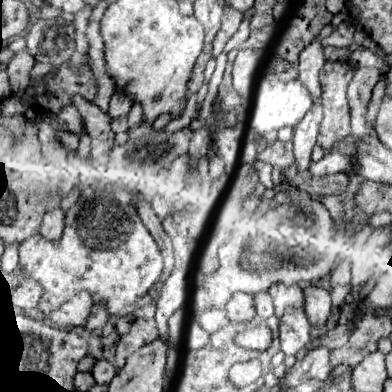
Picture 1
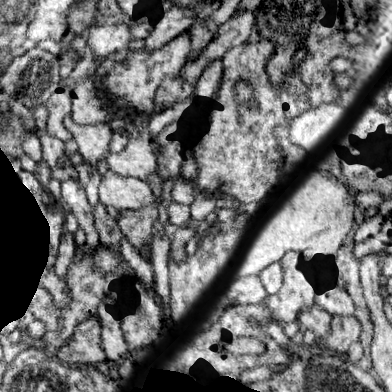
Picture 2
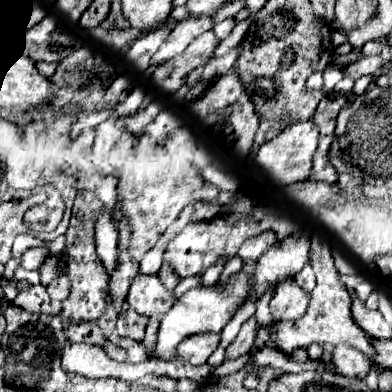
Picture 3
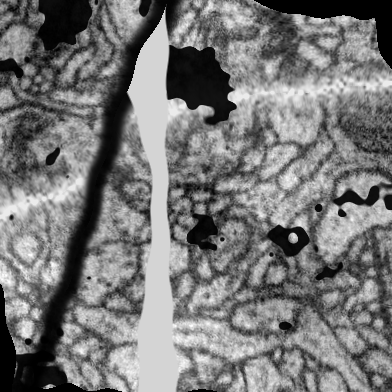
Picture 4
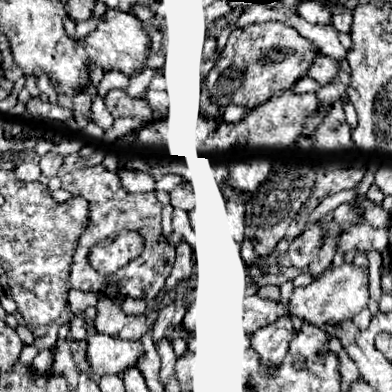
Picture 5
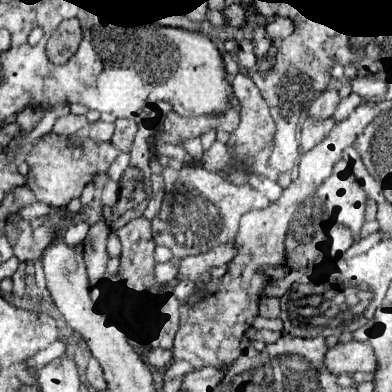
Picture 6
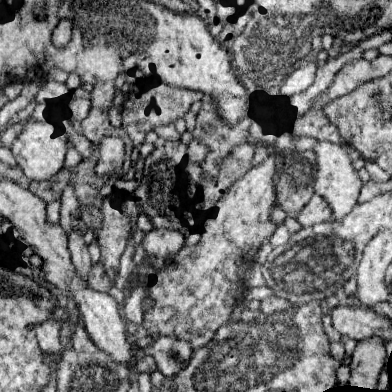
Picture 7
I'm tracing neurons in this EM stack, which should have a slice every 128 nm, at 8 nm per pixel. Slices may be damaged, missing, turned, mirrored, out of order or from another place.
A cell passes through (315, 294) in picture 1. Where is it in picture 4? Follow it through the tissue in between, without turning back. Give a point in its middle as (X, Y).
(352, 341)

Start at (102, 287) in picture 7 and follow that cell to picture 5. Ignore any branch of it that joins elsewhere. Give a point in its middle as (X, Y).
(29, 241)

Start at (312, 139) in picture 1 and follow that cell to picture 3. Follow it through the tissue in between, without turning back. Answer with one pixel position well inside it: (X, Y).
(328, 321)

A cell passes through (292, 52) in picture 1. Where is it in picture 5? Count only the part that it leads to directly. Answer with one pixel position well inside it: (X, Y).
(275, 53)

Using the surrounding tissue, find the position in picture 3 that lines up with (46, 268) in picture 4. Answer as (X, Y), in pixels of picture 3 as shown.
(66, 237)

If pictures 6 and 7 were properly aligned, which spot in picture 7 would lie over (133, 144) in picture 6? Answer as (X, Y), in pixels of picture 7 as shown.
(111, 113)

